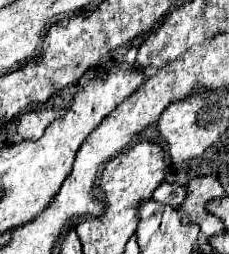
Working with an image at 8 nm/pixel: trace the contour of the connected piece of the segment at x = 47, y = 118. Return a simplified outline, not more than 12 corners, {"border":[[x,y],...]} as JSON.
{"border":[[53,109],[27,111],[19,117],[17,133],[39,139],[57,119]]}

